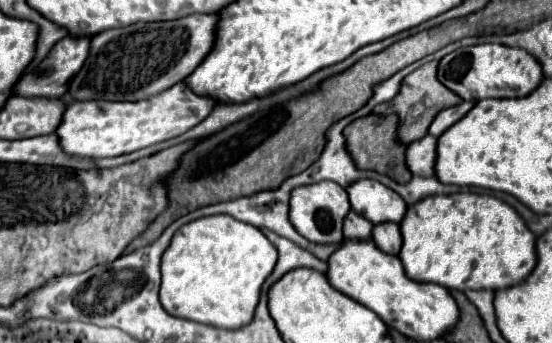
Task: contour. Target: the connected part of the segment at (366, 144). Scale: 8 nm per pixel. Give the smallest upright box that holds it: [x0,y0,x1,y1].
[344,115,412,185]

